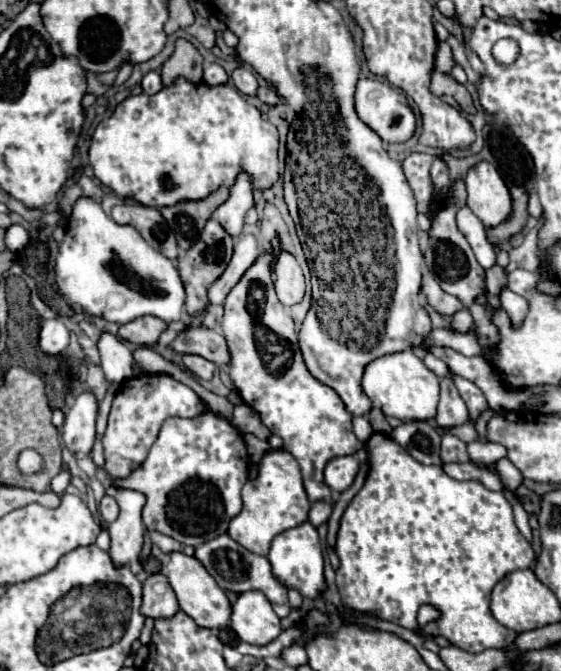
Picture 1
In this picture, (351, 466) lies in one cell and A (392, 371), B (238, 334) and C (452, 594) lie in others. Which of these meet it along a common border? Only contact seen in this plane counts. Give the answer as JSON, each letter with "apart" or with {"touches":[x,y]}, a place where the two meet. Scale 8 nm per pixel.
{"A":"apart","B":{"touches":[328,462]},"C":{"touches":[367,453]}}

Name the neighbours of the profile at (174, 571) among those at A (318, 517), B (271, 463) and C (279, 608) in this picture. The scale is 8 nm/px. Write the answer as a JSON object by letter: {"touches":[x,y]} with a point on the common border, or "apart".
{"A":"apart","B":"apart","C":{"touches":[209,574]}}

